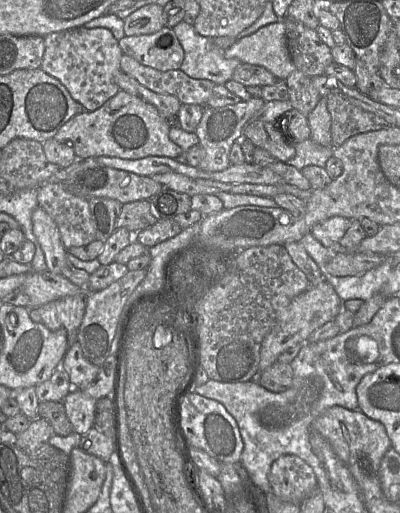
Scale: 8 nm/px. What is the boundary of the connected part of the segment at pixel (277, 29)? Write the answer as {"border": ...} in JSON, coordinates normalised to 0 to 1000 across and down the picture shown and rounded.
{"border":[[[708,37],[595,78],[563,96],[560,109],[568,115],[593,113],[603,123],[655,129],[695,156],[715,156],[740,135],[718,92]]]}

